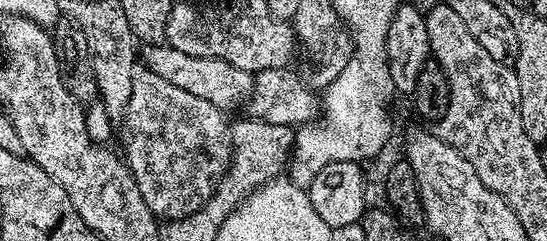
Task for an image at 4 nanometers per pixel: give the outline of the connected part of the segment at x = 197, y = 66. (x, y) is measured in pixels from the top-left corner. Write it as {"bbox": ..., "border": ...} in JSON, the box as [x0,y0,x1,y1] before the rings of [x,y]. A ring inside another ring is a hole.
{"bbox":[143,43,254,111],"border":[[[168,43],[148,46],[143,53],[143,65],[144,68],[155,71],[155,75],[167,79],[167,83],[175,83],[175,87],[183,87],[183,91],[191,91],[191,95],[207,99],[207,103],[222,111],[230,111],[229,109],[235,108],[240,101],[242,104],[253,90],[254,74],[243,71],[223,59],[211,59],[175,51]]]}

